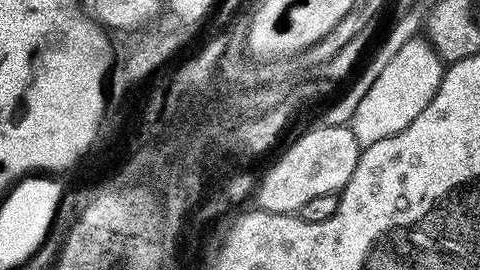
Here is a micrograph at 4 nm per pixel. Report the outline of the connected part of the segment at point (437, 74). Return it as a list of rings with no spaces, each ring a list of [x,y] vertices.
[[[415,38],[406,42],[358,102],[350,121],[354,138],[362,146],[367,146],[382,142],[382,138],[390,138],[410,126],[410,122],[414,122],[414,118],[418,118],[418,114],[422,114],[424,107],[432,101],[432,95],[444,77],[445,67],[445,61],[427,39]]]

